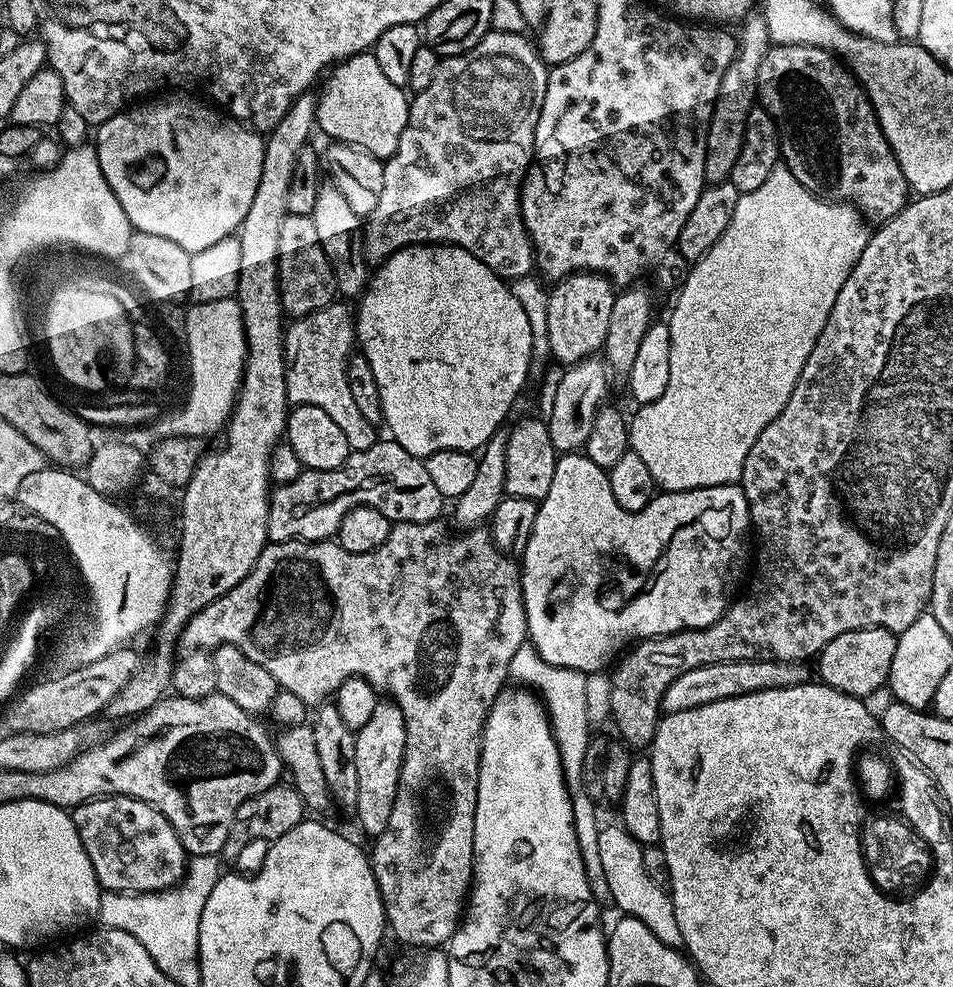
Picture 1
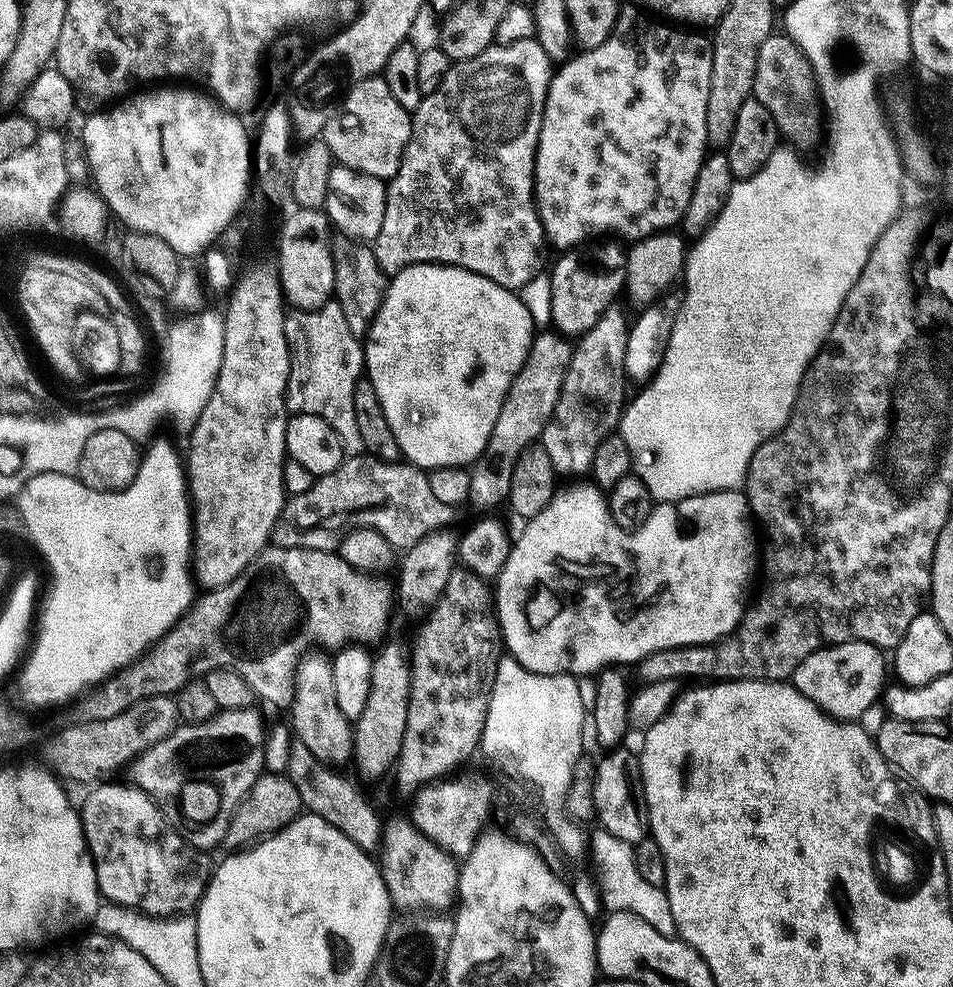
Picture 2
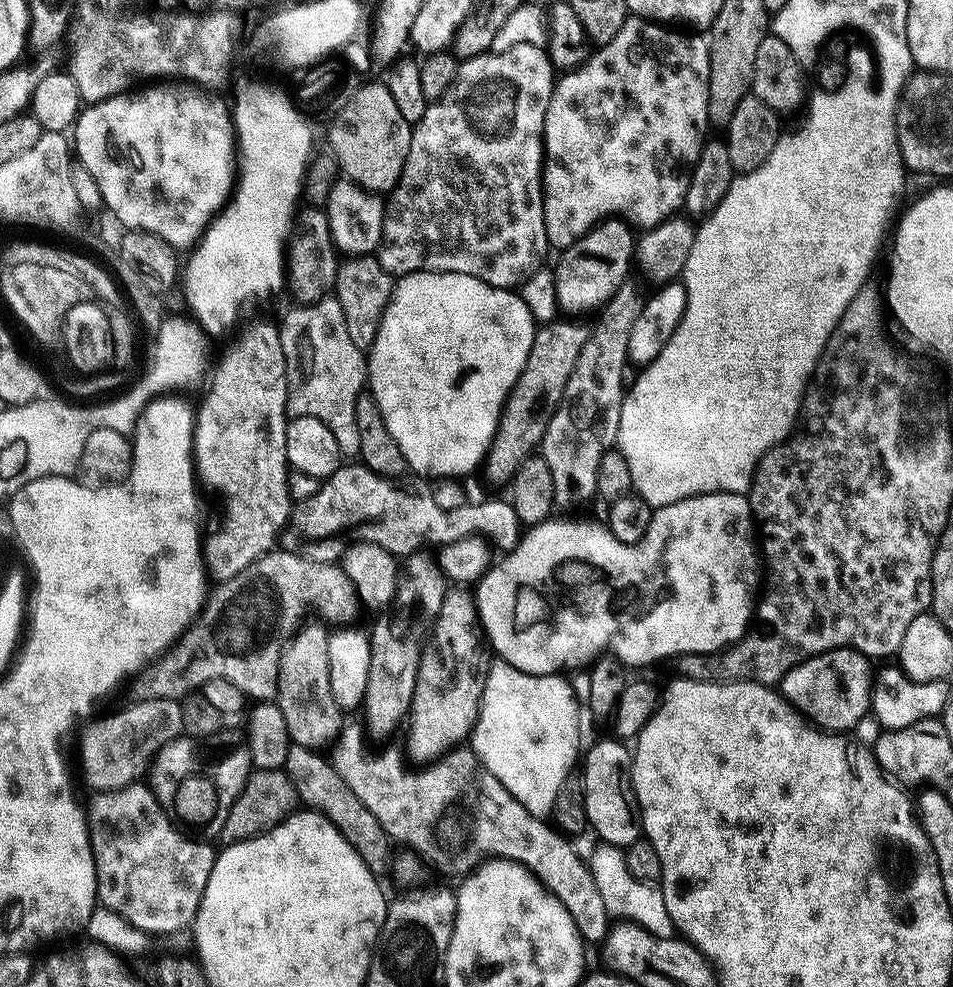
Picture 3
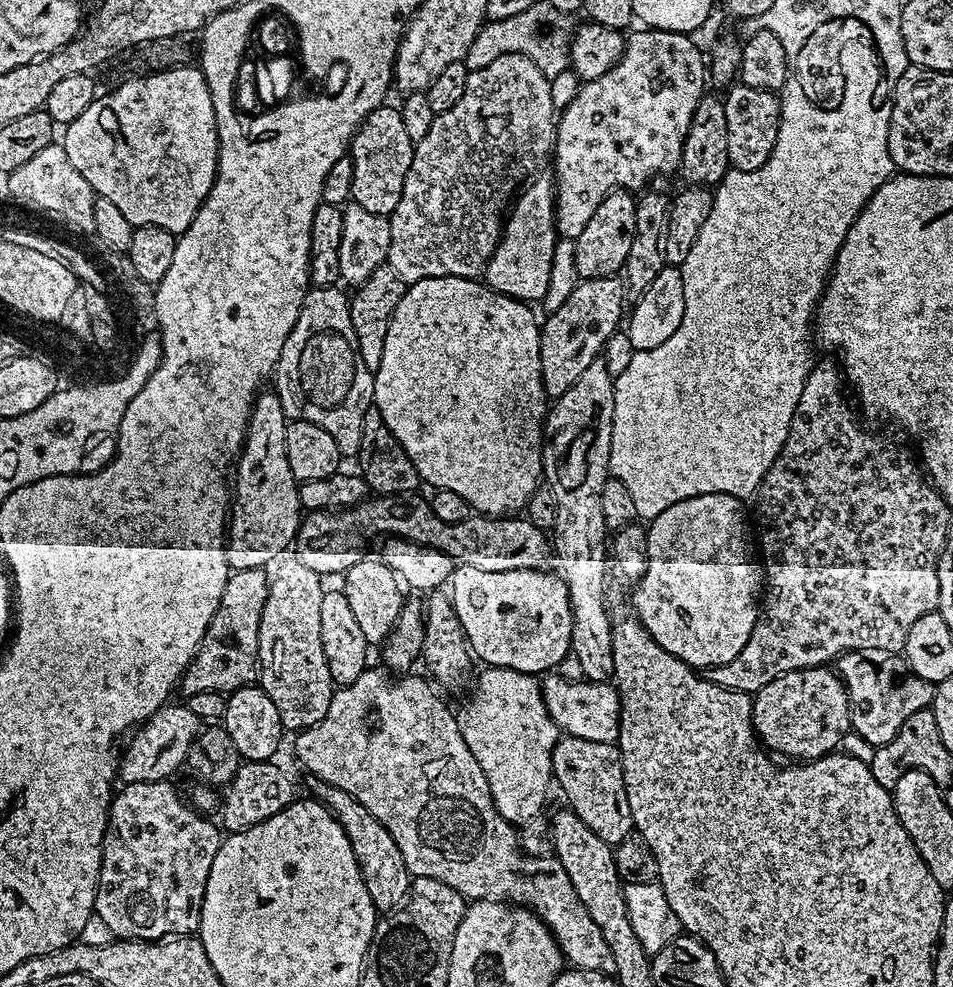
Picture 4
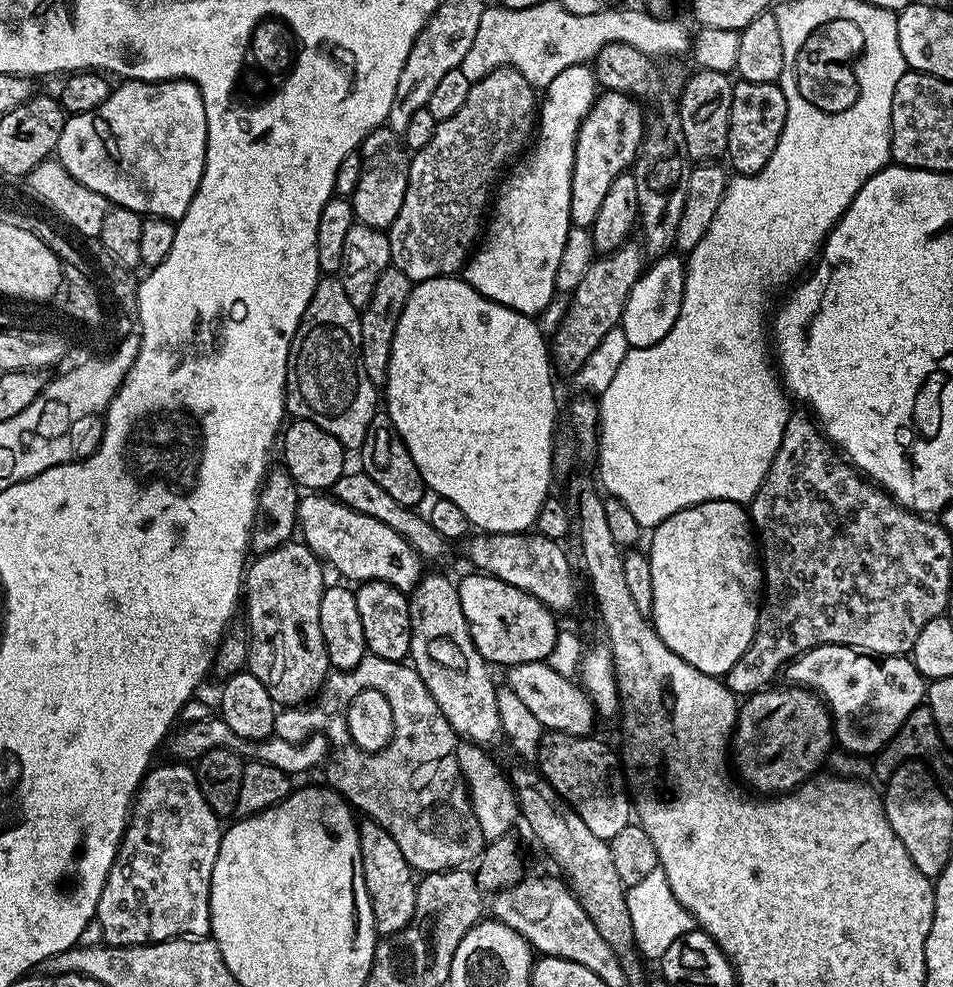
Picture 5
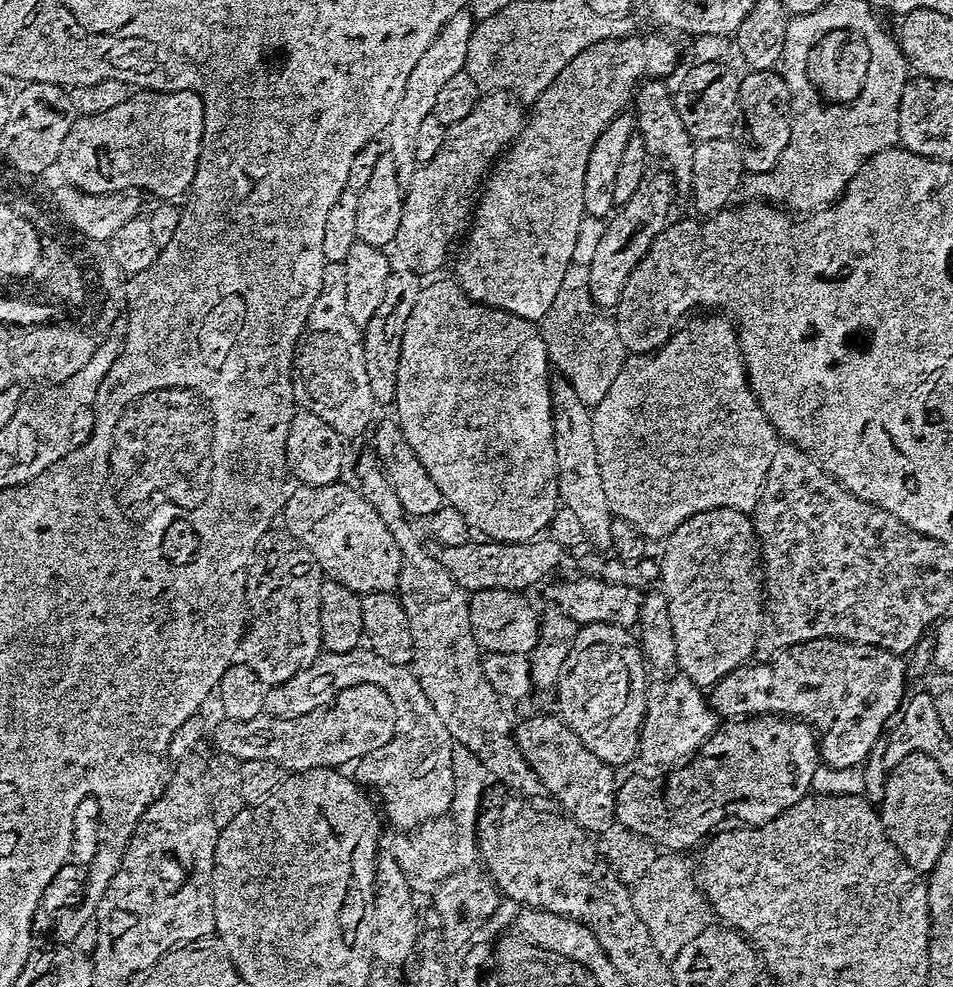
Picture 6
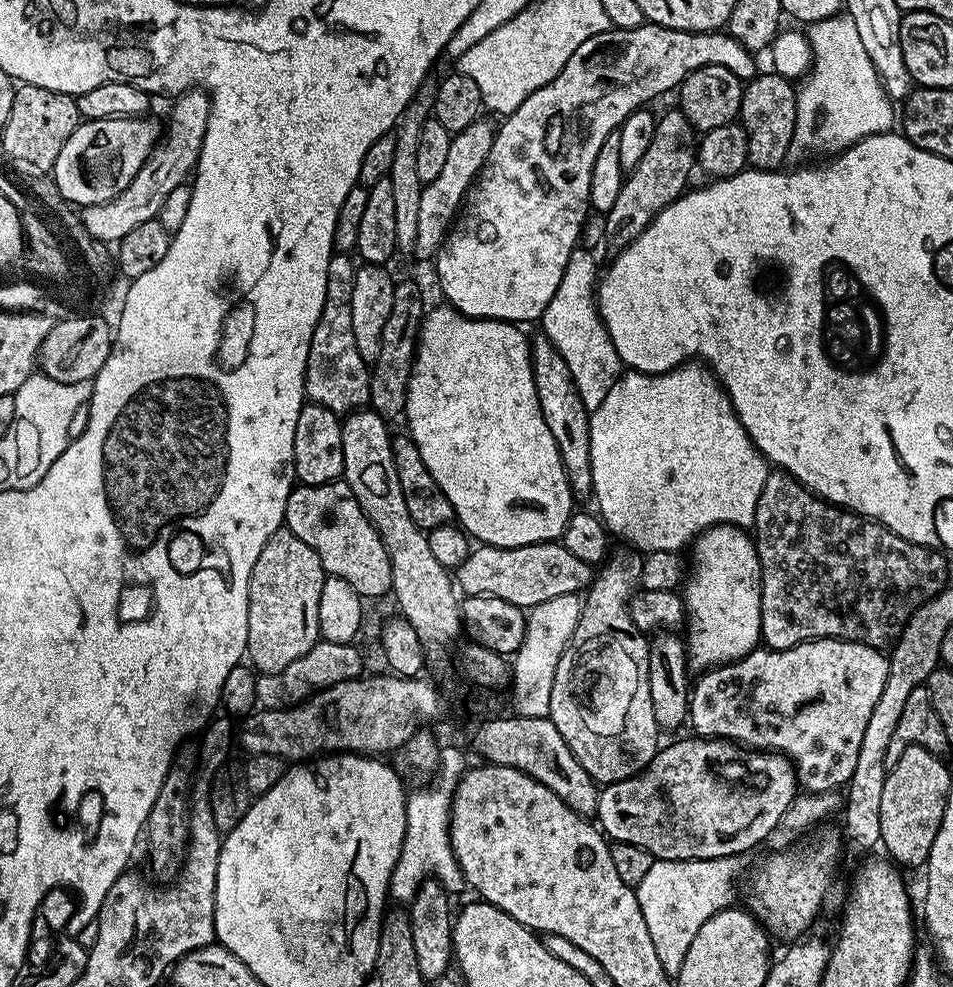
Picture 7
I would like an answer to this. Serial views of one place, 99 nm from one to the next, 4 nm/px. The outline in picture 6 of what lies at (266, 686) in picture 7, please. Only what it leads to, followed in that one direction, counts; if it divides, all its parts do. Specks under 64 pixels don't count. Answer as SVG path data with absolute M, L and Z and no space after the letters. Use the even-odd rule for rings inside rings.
M361 646L345 652L321 651L309 668L298 670L298 674L294 674L294 678L290 678L285 684L274 684L267 689L263 715L274 718L298 718L310 710L326 708L342 690L358 686L356 680L363 684L371 684L376 680L372 672L380 672L380 660L376 660L372 648ZM364 660L368 660L368 664L364 664Z

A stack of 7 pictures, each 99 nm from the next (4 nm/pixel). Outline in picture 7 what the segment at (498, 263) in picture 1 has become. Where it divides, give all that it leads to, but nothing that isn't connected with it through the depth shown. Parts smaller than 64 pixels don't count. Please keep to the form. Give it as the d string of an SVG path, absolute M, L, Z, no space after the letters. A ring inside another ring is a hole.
M487 118L475 120L466 130L455 133L450 142L450 151L442 166L442 174L438 178L427 181L422 190L422 203L418 210L418 238L416 239L415 255L435 257L440 251L441 244L461 211L468 195L468 189L479 177L482 166L490 154L490 146L494 146L496 128Z

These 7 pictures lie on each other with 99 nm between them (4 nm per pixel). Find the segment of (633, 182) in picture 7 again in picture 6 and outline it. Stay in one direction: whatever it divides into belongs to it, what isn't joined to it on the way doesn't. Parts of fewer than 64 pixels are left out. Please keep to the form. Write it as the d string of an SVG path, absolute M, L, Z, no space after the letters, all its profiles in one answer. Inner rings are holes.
M649 170L634 190L634 195L619 205L611 213L607 228L596 248L594 260L588 265L590 274L590 294L594 302L602 310L615 309L620 302L620 295L630 278L630 274L642 262L642 258L650 250L650 246L662 234L662 230L670 223L668 206L674 197L672 175L667 170Z

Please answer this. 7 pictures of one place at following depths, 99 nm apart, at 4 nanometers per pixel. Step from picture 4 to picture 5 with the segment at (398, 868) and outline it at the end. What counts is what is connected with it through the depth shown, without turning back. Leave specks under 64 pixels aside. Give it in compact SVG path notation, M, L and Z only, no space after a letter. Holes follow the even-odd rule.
M367 818L359 821L360 849L362 850L362 874L370 898L377 933L381 937L393 936L407 927L416 912L417 877L414 869L406 862L398 842L377 820Z

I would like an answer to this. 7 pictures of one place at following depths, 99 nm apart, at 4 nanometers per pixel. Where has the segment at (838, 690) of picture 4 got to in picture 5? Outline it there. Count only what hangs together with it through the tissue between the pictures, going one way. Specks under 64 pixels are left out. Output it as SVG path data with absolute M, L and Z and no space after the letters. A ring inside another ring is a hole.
M769 686L763 692L756 692L739 705L736 731L732 733L730 748L734 753L734 764L738 769L739 779L756 794L783 794L791 792L793 788L799 788L805 780L813 779L821 771L822 765L834 748L832 713L829 712L827 704L810 688L776 687Z

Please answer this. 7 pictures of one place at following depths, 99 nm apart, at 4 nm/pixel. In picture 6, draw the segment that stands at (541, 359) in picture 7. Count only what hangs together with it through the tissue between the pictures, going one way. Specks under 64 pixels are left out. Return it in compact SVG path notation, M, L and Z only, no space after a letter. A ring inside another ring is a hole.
M559 374L553 375L550 380L552 393L550 394L550 406L552 407L552 425L554 426L554 458L556 459L556 481L558 482L558 494L560 495L560 504L573 512L575 516L582 522L582 530L584 531L587 543L592 546L600 546L596 544L611 545L610 526L614 519L612 515L612 507L606 498L606 486L602 486L602 466L598 466L598 446L594 446L594 426L592 425L592 409L586 406L586 402L582 402L582 398L578 398L574 386L570 386L570 382L565 376Z

